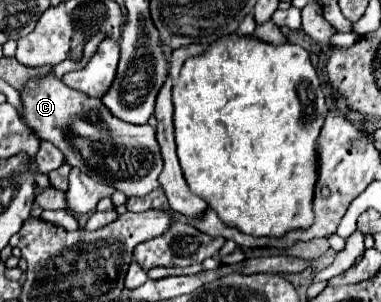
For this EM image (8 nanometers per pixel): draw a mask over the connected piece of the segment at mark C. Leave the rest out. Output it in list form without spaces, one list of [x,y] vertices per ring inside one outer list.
[[[55,74],[31,78],[19,90],[21,116],[27,126],[41,138],[53,142],[65,156],[65,162],[79,168],[93,180],[109,184],[127,196],[145,196],[159,188],[161,150],[155,138],[155,128],[149,124],[135,126],[117,120],[99,98],[85,96],[65,86]]]

